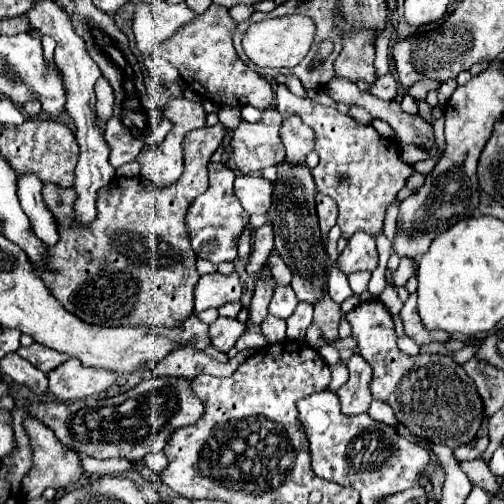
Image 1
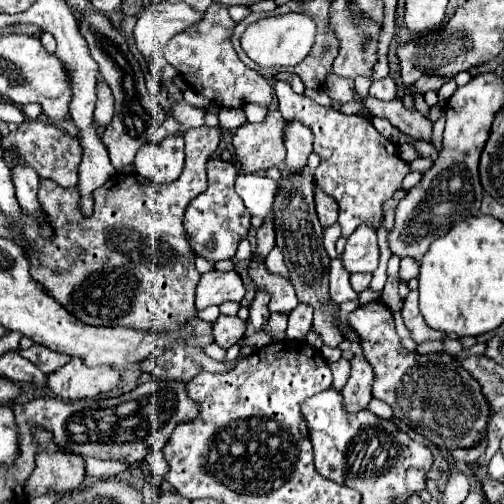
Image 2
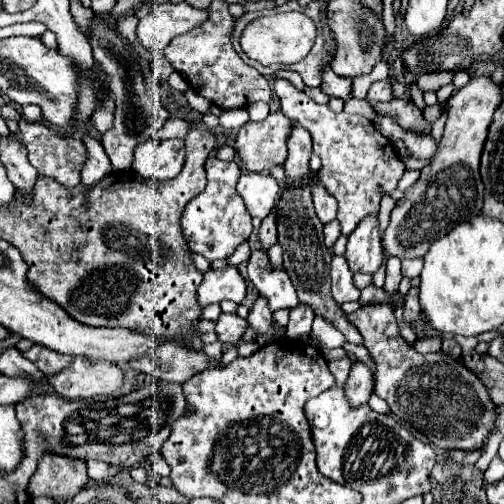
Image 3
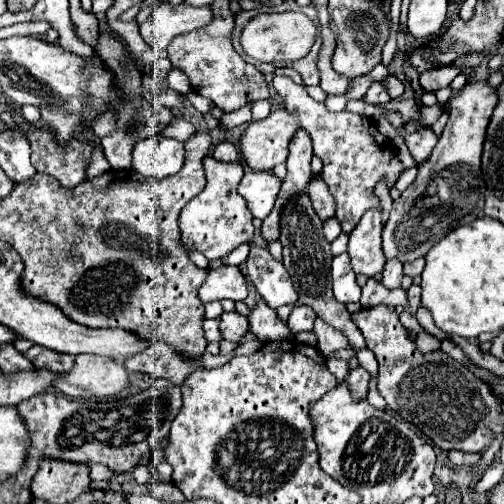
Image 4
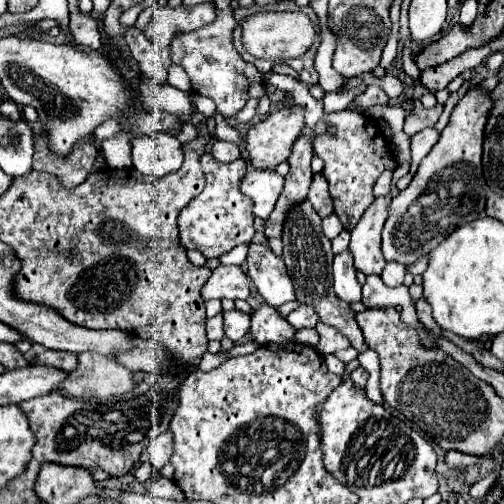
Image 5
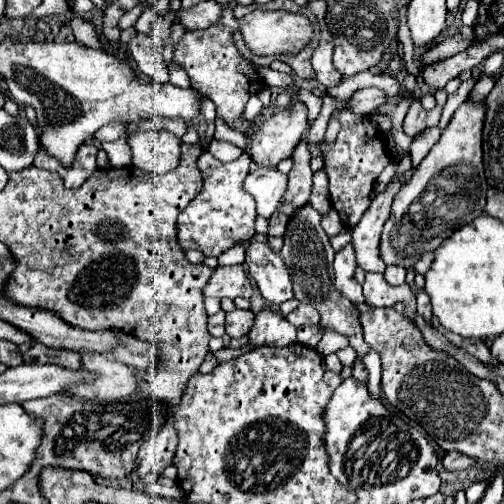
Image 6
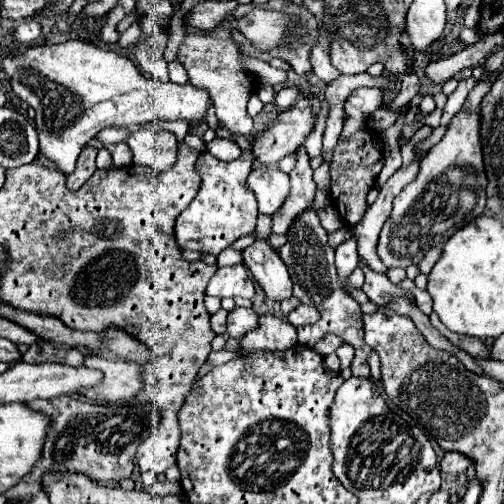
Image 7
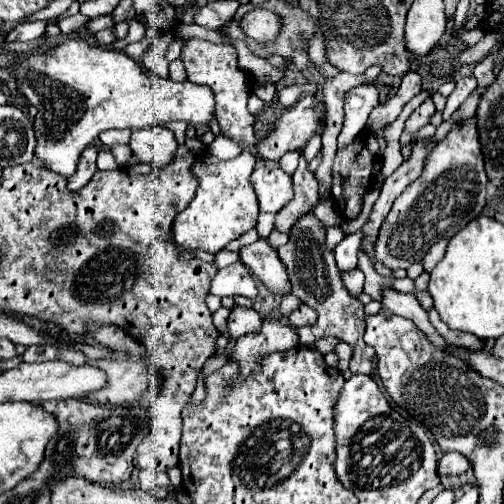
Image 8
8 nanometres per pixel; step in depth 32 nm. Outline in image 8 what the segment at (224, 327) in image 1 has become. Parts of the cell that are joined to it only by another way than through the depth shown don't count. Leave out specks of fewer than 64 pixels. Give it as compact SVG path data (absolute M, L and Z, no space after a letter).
M234 308L228 316L228 334L230 338L240 338L248 332L258 332L262 318L252 308Z

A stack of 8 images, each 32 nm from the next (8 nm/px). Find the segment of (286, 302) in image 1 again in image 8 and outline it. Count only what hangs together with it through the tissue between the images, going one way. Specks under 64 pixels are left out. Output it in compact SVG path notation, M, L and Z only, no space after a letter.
M254 242L240 250L244 266L278 298L292 290L286 268L278 258L278 252L268 242Z

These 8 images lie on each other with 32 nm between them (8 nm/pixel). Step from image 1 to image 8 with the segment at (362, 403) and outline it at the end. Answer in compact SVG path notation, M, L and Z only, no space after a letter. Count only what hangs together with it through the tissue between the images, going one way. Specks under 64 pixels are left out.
M308 212L292 226L288 236L290 236L288 244L280 246L278 254L288 270L288 276L292 282L292 294L298 296L304 304L312 306L318 312L316 326L298 332L300 342L304 346L310 346L312 342L316 342L324 336L336 336L354 348L350 372L352 374L370 374L374 348L370 348L364 342L364 326L366 326L364 310L362 310L364 306L356 298L348 296L346 288L342 286L340 272L338 272L336 262L334 262L334 250L330 250L326 246L326 230L320 226L320 220L312 212Z

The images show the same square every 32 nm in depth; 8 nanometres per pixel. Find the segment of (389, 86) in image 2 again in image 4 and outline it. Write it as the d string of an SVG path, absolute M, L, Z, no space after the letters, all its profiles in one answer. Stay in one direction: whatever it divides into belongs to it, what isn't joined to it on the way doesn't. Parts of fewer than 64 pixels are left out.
M374 82L368 90L368 94L364 96L364 100L370 102L370 104L384 104L384 102L390 100L390 96L388 96L388 90L382 82Z

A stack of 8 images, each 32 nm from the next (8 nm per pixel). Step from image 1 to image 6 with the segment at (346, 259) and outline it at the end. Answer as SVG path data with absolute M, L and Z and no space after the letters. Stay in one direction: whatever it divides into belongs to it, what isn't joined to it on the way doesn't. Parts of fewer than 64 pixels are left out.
M400 180L390 182L388 190L378 194L370 208L364 212L362 220L358 222L356 228L352 228L352 246L356 252L356 264L364 272L384 272L384 262L380 258L380 232L384 222L390 216L390 204L396 192L400 190Z

